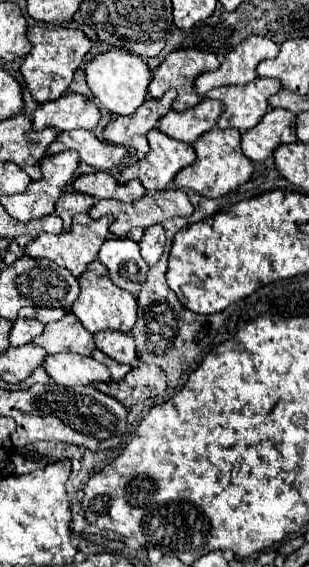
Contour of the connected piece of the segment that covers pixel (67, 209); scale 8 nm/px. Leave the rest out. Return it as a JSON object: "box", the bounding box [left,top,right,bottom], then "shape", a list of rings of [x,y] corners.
{"box":[55,191,95,231],"shape":[[[65,191],[55,203],[55,213],[63,219],[63,229],[67,231],[71,227],[71,219],[75,213],[87,213],[93,207],[93,201],[95,199],[91,195]]]}

